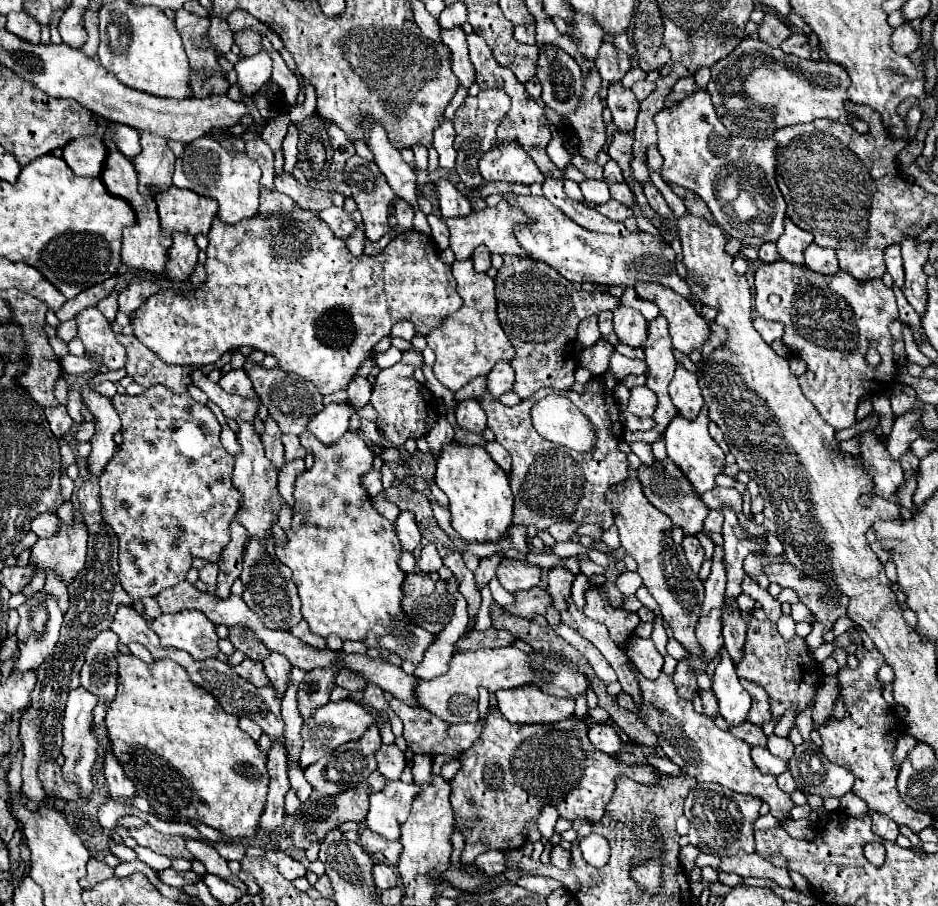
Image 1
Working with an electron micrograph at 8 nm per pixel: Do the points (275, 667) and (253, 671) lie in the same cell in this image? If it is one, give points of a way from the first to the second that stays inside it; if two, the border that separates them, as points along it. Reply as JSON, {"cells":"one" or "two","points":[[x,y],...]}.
{"cells":"two","points":[[261,662],[261,664],[264,666],[266,675],[268,675],[269,680],[271,681],[271,686]]}

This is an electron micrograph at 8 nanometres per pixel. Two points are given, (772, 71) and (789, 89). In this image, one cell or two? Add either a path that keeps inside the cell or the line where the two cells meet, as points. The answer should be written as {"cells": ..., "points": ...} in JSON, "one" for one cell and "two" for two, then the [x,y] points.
{"cells":"one","points":[[776,82]]}

